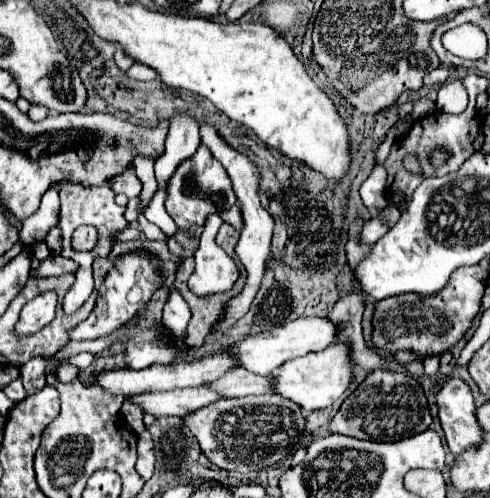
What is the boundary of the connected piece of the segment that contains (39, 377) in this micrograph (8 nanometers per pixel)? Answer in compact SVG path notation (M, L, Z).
M43 356L29 360L27 364L19 368L19 372L21 372L21 380L23 380L27 396L37 394L37 390L43 390L45 386L45 358Z

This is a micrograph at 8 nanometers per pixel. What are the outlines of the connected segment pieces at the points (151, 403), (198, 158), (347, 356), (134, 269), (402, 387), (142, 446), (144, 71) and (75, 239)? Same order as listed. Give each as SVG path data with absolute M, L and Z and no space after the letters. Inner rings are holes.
M209 386L181 388L169 392L149 392L133 398L133 402L143 408L143 412L149 412L153 416L185 416L217 400L223 400L221 394L213 394Z
M203 144L197 148L195 156L189 158L189 162L181 162L173 178L169 178L165 208L181 230L187 230L191 224L203 226L207 214L217 210L227 210L233 204L235 204L235 194L231 190L231 180L223 170L223 166L213 158L209 148L205 148Z
M333 344L323 352L313 352L285 362L275 372L275 392L297 402L305 412L331 406L341 394L345 394L355 378L353 358L349 344Z
M125 254L115 260L115 268L107 274L105 282L101 284L97 304L89 318L69 330L69 340L95 340L115 332L127 320L131 320L143 306L151 300L153 292L161 286L161 276L157 274L157 262L149 254Z
M373 370L373 372L371 372L371 374L369 374L369 376L367 376L367 378L365 378L365 382L363 382L363 384L361 384L361 386L359 386L359 388L357 388L357 390L355 390L355 392L353 392L353 394L351 394L351 396L349 396L349 398L347 398L347 400L345 400L345 402L343 402L343 404L341 404L341 408L339 408L339 412L337 412L337 414L335 414L335 416L333 416L333 420L331 420L331 424L329 424L329 432L331 432L331 434L343 434L343 436L353 436L353 438L357 438L357 440L403 440L403 438L409 438L409 436L415 436L415 434L419 434L419 432L425 432L425 430L427 430L427 428L429 428L429 424L431 424L431 414L429 414L429 406L427 406L427 398L425 398L425 394L423 394L423 388L421 388L421 384L419 384L419 382L417 382L417 380L415 380L415 378L413 378L413 376L409 376L409 374L405 374L405 372L391 372L391 370ZM369 416L371 416L371 418L373 418L373 420L371 420L371 424L373 424L373 422L375 422L375 424L373 424L373 426L375 426L375 436L373 436L373 432L367 432L367 424L369 424Z
M145 430L139 436L137 442L137 472L149 480L153 476L153 466L155 466L155 454L153 454L153 440L151 434Z
M135 62L135 64L127 70L127 74L129 74L133 80L153 80L153 78L157 76L155 70L149 70L149 66L141 66L139 62Z
M83 225L77 228L72 236L72 247L77 251L88 250L88 246L94 247L93 244L88 244L88 241L97 241L98 232L95 227Z

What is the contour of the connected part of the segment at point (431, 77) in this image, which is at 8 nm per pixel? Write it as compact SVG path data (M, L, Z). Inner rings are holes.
M436 68L424 76L423 82L425 85L430 86L434 84L443 84L446 82L449 76L450 70L446 68Z

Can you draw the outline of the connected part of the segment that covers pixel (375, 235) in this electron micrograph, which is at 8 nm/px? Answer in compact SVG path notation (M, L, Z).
M377 214L377 216L373 216L369 222L365 222L363 232L361 232L361 242L373 246L373 244L375 244L381 236L385 236L387 232L389 232L389 226L383 222L381 214Z

